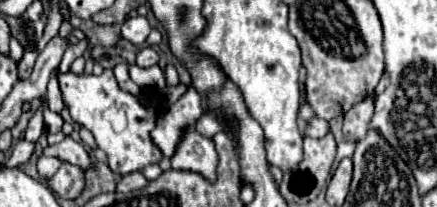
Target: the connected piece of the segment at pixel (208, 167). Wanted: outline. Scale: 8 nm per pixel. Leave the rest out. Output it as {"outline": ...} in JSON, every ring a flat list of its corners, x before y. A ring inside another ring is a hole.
{"outline":[[190,127,184,133,184,139,180,141,180,145,170,161,172,161,172,169,196,171,210,183,214,183,214,179,216,179,218,153,216,153,214,141,198,135,198,131,194,127]]}

